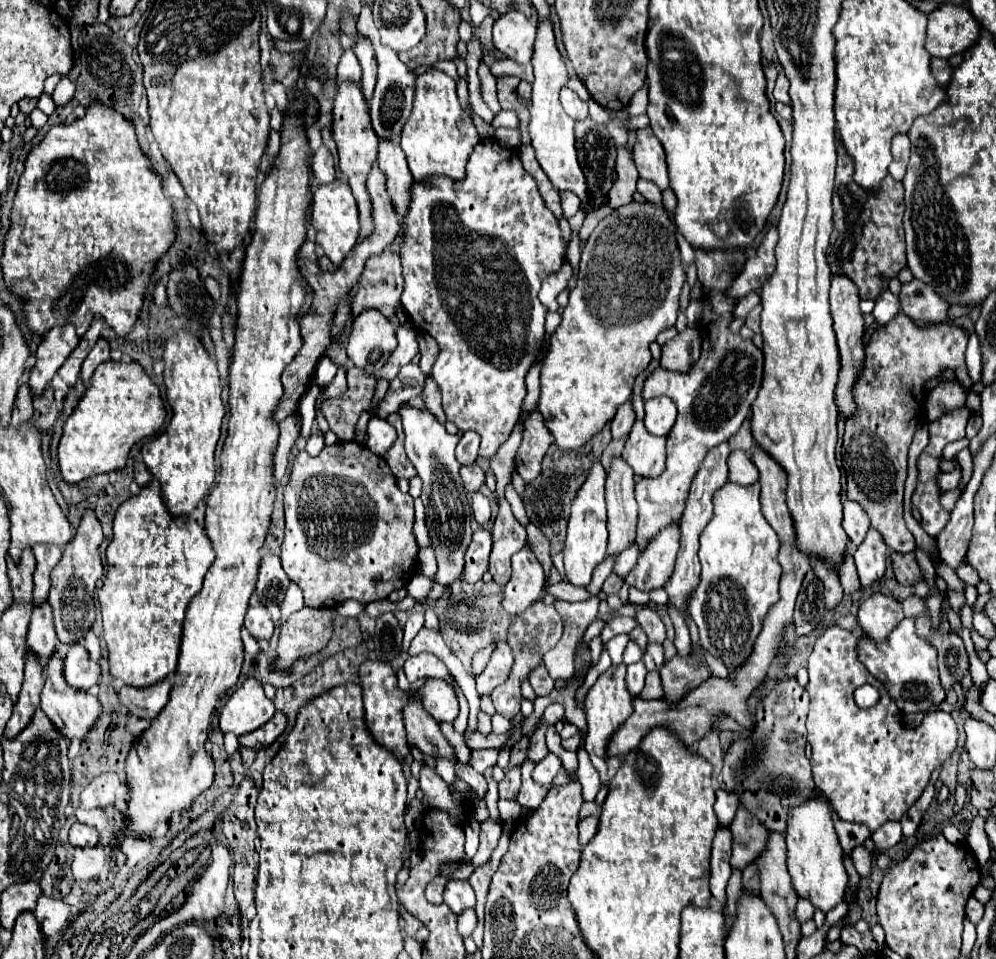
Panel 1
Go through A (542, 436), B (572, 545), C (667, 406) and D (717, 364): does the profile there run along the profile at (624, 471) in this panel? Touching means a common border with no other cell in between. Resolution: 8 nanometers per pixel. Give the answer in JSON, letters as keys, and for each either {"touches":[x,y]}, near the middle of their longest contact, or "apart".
{"A":"apart","B":{"touches":[606,513]},"C":"apart","D":{"touches":[637,510]}}

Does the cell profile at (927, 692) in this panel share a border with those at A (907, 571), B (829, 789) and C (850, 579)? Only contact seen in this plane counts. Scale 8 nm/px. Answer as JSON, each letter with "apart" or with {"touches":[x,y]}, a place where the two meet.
{"A":"apart","B":{"touches":[877,679]},"C":"apart"}

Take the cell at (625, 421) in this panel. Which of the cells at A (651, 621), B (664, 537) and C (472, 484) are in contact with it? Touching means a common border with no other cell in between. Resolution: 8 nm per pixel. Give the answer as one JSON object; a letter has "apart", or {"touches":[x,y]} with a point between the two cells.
{"A":"apart","B":"apart","C":"apart"}

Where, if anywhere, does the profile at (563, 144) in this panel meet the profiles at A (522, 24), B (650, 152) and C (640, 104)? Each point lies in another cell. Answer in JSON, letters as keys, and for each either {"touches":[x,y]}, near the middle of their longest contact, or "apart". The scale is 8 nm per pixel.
{"A":{"touches":[533,48]},"B":"apart","C":"apart"}

